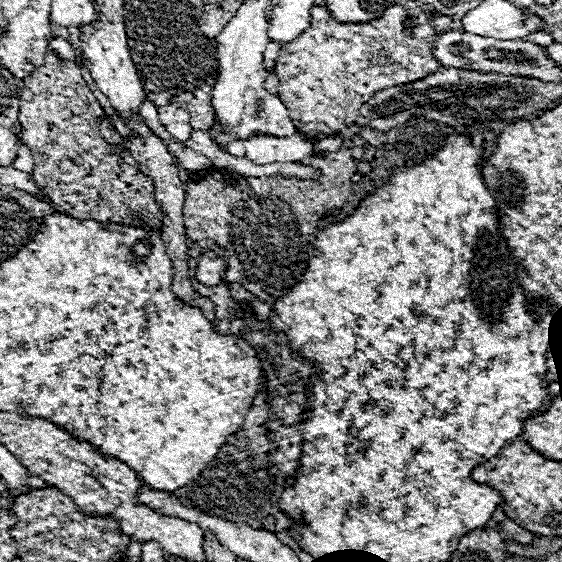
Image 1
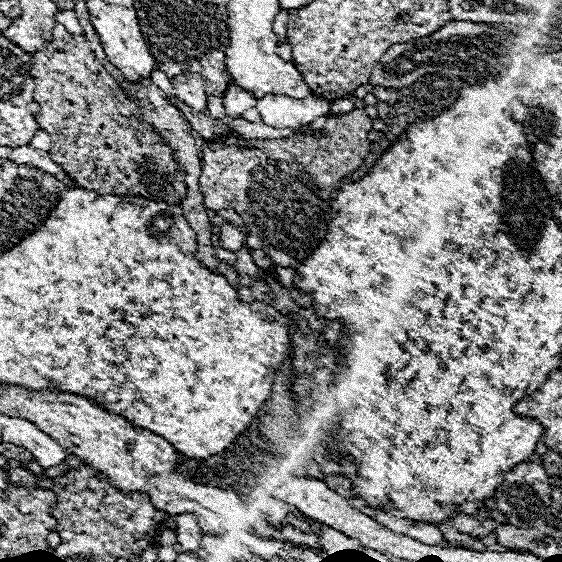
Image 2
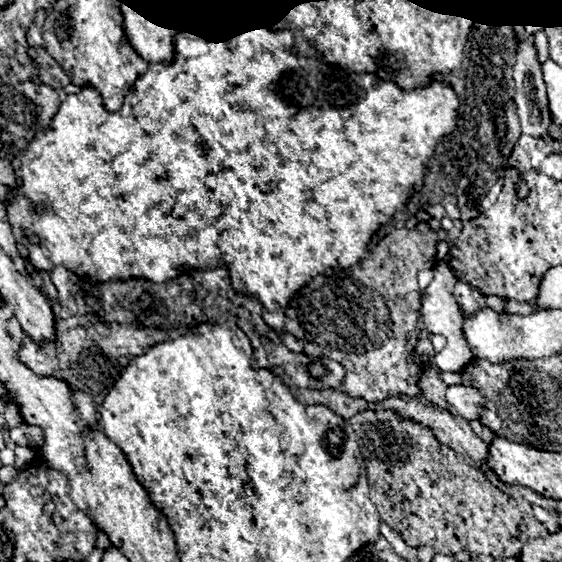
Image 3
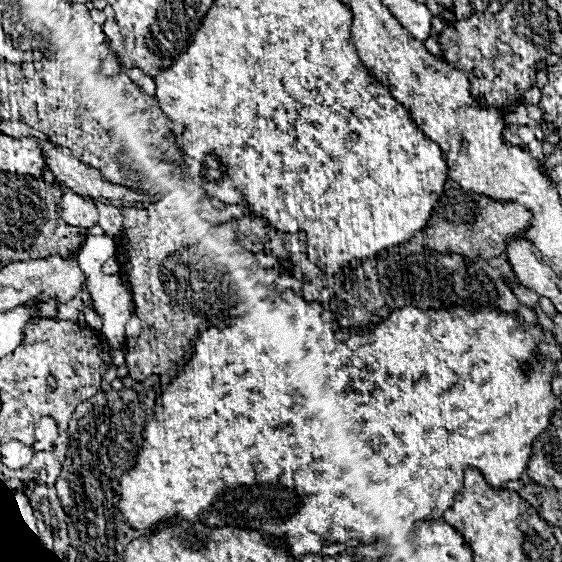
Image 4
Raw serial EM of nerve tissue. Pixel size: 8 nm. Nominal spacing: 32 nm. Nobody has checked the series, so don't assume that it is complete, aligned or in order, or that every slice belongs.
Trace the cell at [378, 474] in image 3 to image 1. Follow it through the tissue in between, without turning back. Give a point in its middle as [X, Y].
[80, 164]

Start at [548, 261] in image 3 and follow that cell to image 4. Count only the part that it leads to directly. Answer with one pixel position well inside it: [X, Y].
[60, 363]

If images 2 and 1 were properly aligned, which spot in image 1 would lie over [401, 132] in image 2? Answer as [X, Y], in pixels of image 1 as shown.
[384, 174]

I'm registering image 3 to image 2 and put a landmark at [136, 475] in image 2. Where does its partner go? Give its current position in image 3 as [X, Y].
[87, 482]

